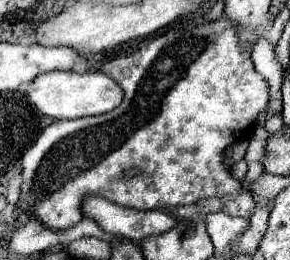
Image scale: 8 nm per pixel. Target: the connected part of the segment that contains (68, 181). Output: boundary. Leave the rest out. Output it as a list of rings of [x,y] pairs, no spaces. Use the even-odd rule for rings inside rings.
[[[222,17],[220,21],[206,21],[192,29],[170,29],[140,51],[104,63],[100,71],[110,75],[124,89],[122,105],[106,115],[54,121],[22,155],[20,201],[28,203],[30,211],[44,227],[64,231],[76,225],[80,221],[80,197],[84,193],[102,193],[106,199],[134,209],[180,207],[206,197],[228,197],[232,199],[232,215],[250,217],[254,207],[252,195],[242,193],[240,183],[234,181],[222,165],[222,157],[264,109],[268,101],[268,83],[256,73],[250,59],[250,47],[240,49],[236,27],[230,21]],[[132,167],[140,167],[142,175],[128,181],[120,179],[122,173]]]

